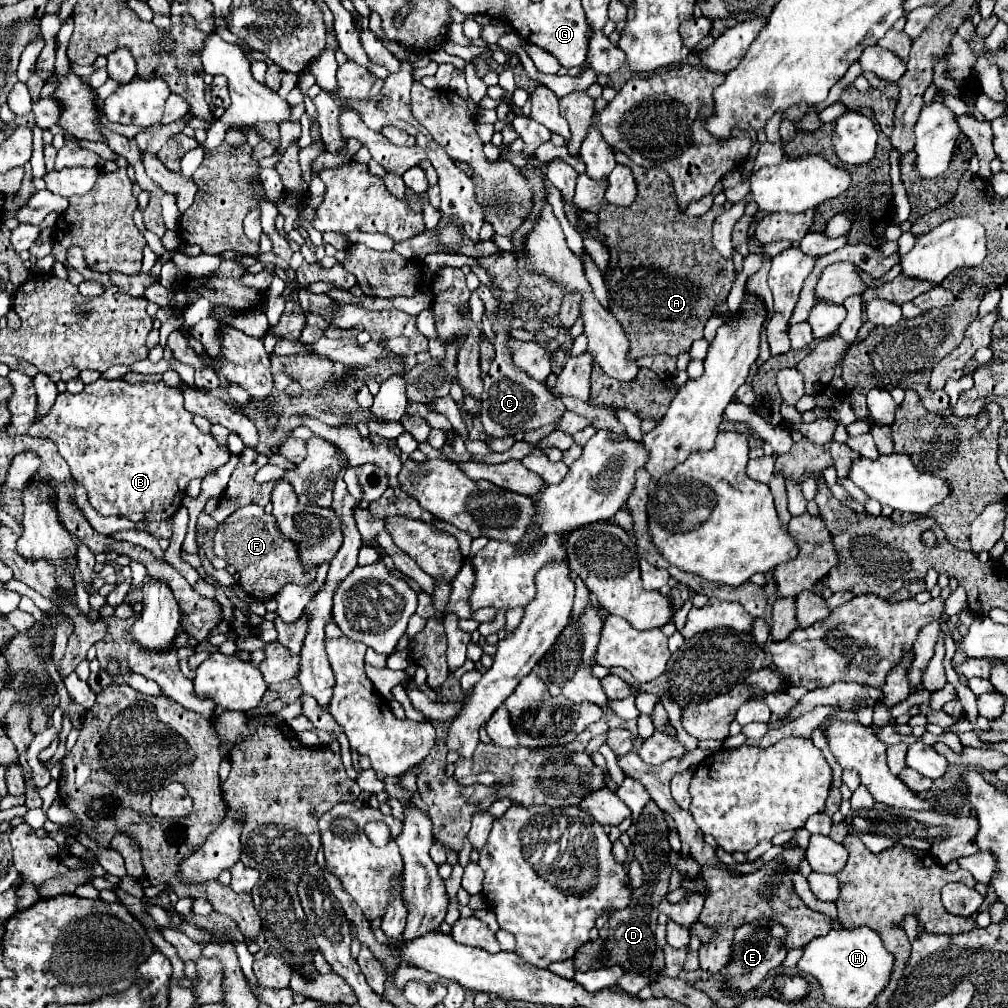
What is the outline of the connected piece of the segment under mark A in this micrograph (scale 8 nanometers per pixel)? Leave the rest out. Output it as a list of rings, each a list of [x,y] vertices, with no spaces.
[[[616,152],[616,162],[632,170],[638,186],[638,196],[636,202],[628,206],[628,210],[620,210],[618,206],[607,203],[598,212],[598,230],[606,236],[610,252],[610,270],[604,276],[610,298],[610,312],[628,334],[630,358],[636,360],[652,354],[678,356],[680,352],[688,352],[694,340],[702,338],[706,320],[716,312],[720,304],[726,302],[736,278],[732,258],[722,258],[720,252],[712,246],[712,224],[724,212],[724,208],[710,208],[704,216],[690,218],[678,210],[668,172],[660,168],[636,166],[624,152]]]

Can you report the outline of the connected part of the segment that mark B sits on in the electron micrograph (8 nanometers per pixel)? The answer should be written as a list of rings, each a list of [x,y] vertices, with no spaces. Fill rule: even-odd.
[[[10,372],[8,378],[14,386],[14,394],[8,400],[8,410],[12,414],[12,426],[8,426],[8,432],[52,438],[58,444],[60,456],[68,462],[72,478],[88,490],[92,508],[102,516],[114,514],[132,522],[168,520],[182,504],[188,482],[192,478],[204,478],[208,470],[226,464],[230,458],[228,448],[220,446],[212,434],[204,434],[194,428],[192,414],[184,410],[178,390],[168,388],[164,382],[128,384],[124,380],[100,378],[92,384],[86,384],[80,394],[60,392],[52,410],[36,422],[34,418],[38,402],[32,380],[24,372]]]

